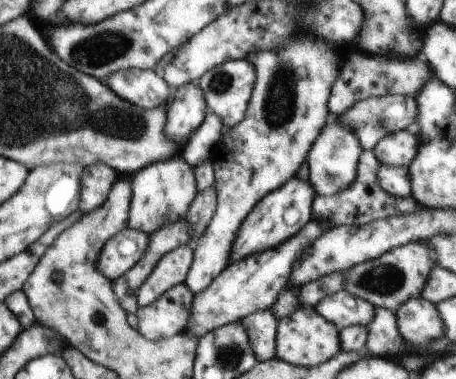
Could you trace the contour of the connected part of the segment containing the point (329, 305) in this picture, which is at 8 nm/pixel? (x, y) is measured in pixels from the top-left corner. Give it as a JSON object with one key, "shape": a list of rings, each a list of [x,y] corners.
{"shape":[[[347,290],[325,296],[314,309],[339,331],[352,325],[367,327],[376,316],[376,307],[373,304],[348,294]]]}

